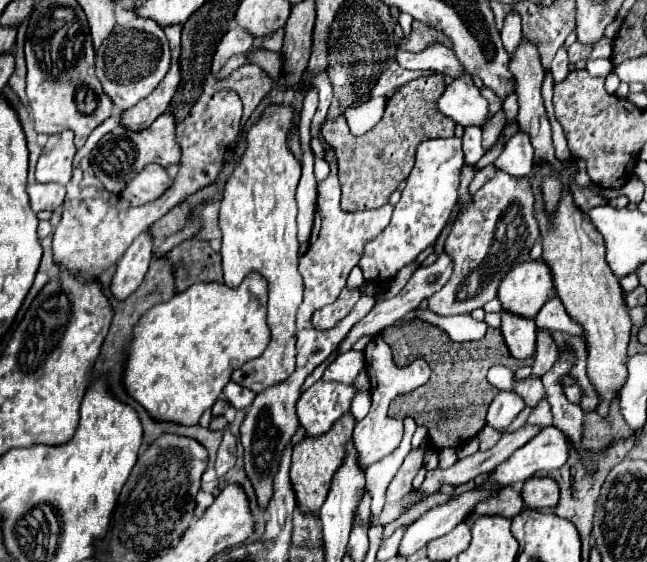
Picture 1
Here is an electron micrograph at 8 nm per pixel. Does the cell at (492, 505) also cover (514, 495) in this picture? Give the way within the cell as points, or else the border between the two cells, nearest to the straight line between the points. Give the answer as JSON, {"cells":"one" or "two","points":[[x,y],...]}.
{"cells":"one","points":[[503,498]]}

